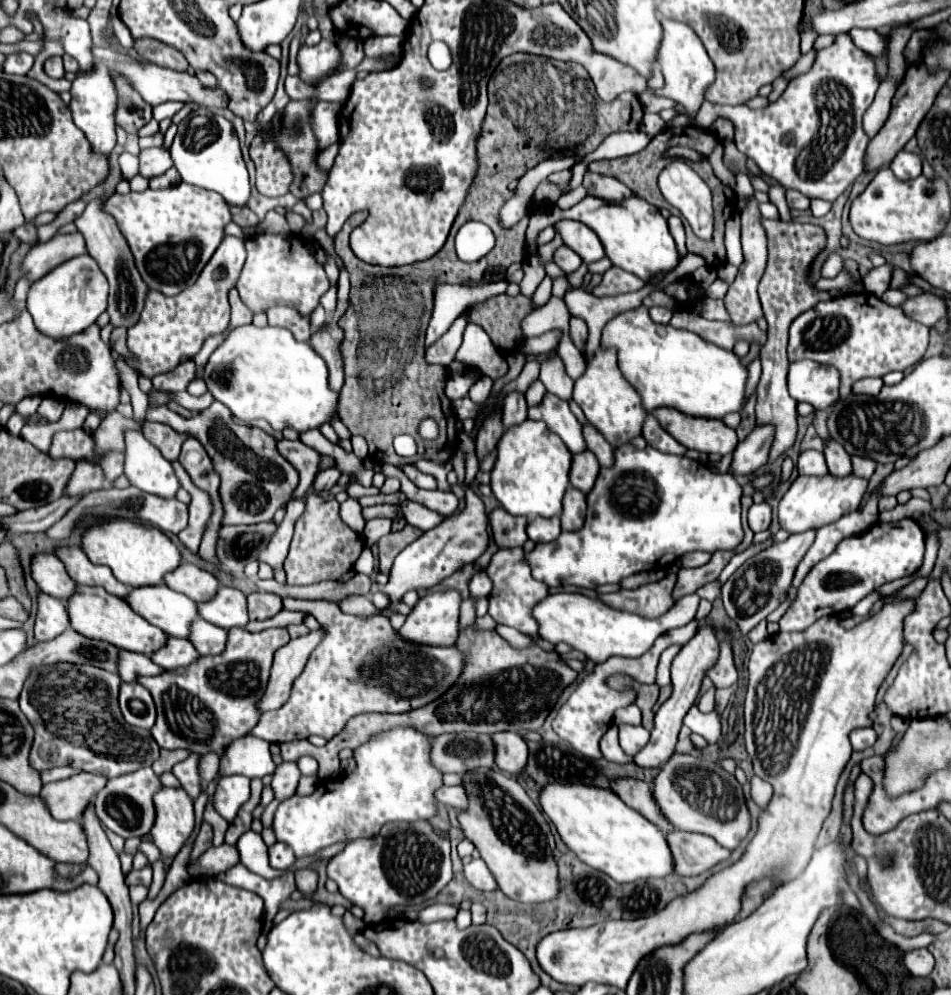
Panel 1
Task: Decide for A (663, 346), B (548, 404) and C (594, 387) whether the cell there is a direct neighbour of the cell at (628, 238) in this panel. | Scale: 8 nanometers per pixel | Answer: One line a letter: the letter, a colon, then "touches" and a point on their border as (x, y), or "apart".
A: apart
B: apart
C: apart

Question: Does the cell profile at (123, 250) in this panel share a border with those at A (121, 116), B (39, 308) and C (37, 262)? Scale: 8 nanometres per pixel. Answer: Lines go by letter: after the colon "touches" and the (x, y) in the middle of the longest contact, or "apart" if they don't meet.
A: apart
B: touches (105, 277)
C: touches (84, 241)

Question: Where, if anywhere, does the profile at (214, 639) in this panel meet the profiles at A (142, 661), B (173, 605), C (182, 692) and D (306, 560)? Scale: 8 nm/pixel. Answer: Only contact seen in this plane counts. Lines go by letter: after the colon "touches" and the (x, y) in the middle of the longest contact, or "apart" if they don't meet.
A: apart
B: touches (189, 626)
C: touches (221, 651)
D: apart

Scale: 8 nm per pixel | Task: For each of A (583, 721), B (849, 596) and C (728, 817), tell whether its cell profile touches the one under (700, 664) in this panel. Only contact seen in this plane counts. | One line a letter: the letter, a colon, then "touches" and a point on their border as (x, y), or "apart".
A: touches (690, 638)
B: apart
C: touches (667, 759)

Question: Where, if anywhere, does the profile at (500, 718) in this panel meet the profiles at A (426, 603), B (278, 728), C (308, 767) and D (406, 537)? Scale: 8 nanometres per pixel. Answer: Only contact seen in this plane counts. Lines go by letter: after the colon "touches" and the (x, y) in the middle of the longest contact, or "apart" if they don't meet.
A: touches (457, 639)
B: touches (411, 709)
C: touches (315, 760)
D: apart

